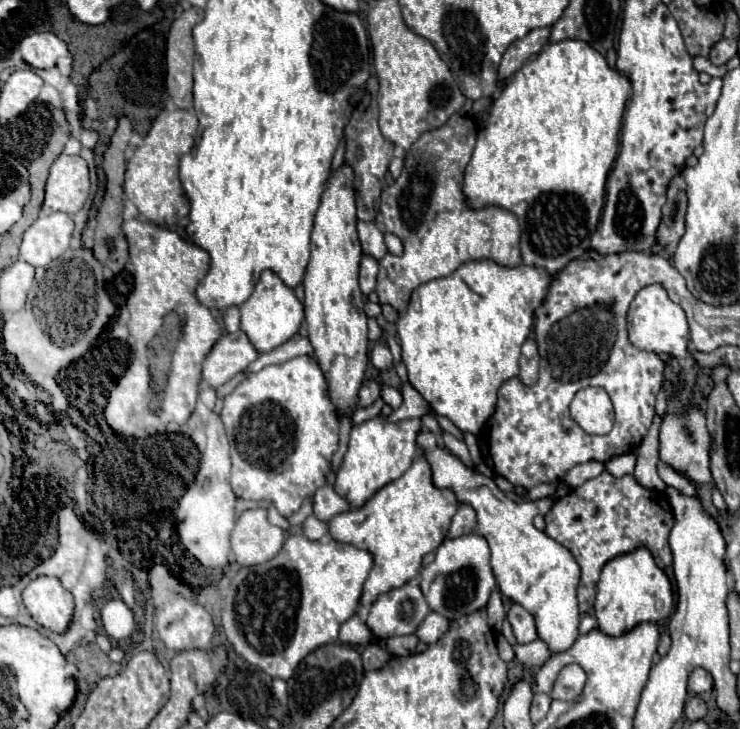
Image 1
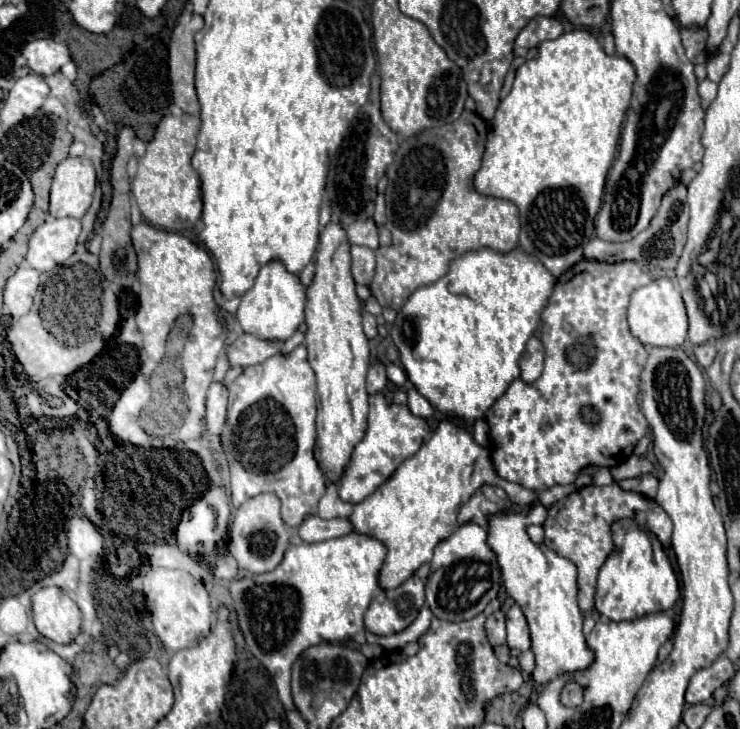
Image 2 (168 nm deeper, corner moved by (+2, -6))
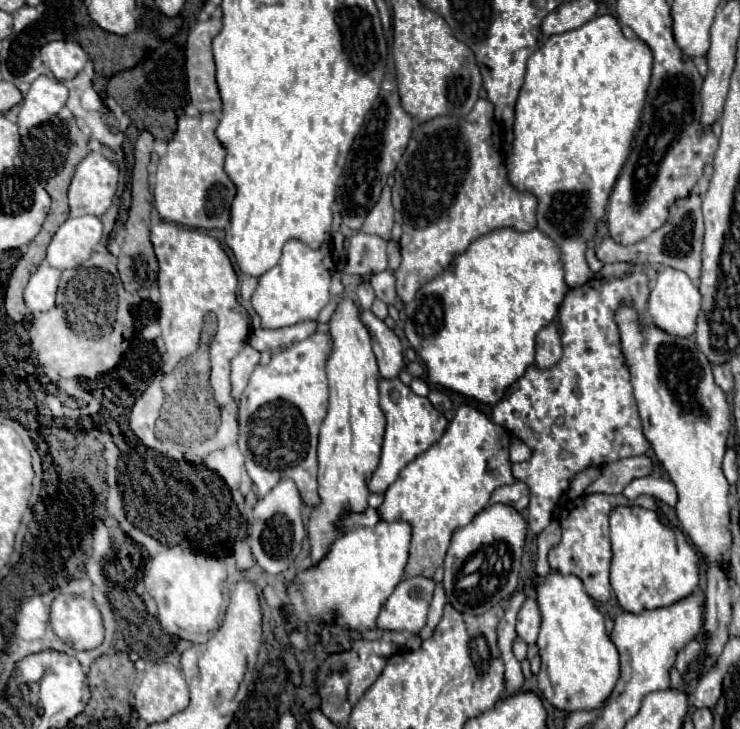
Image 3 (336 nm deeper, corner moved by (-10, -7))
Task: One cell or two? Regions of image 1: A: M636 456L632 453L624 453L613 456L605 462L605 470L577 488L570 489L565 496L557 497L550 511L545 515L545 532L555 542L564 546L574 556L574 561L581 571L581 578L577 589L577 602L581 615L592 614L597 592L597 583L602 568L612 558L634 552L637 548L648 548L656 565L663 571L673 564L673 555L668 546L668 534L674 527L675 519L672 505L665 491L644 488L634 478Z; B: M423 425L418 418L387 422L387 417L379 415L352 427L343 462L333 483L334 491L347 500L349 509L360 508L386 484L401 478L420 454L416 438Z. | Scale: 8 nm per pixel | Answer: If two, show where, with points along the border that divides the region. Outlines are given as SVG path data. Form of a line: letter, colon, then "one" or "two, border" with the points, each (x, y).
A: two, border (605, 469), (616, 477), (625, 474), (632, 475)
B: one

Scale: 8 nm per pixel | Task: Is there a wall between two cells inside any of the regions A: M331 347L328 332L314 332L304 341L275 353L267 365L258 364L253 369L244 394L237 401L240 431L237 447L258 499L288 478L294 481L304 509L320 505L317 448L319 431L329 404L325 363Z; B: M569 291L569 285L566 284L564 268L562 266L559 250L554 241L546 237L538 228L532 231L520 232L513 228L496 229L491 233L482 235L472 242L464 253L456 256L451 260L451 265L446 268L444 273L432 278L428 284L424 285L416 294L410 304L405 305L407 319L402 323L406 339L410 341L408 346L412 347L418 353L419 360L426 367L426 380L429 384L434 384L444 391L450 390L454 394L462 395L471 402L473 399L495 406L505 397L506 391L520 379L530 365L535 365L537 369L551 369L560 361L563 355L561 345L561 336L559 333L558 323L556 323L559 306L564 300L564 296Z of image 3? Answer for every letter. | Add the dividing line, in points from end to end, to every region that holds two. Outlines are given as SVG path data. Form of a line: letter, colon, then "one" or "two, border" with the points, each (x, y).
A: one
B: two, border (555, 322), (550, 322), (537, 334), (533, 364)

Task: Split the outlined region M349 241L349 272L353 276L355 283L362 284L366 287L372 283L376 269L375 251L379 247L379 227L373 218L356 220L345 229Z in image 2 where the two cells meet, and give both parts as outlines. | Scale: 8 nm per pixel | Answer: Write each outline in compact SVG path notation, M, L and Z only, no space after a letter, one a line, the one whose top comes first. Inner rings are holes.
M373 218L356 220L345 229L348 241L359 246L368 246L376 251L379 247L379 227Z
M349 243L349 259L349 272L355 283L368 287L376 269L375 251L368 246Z

